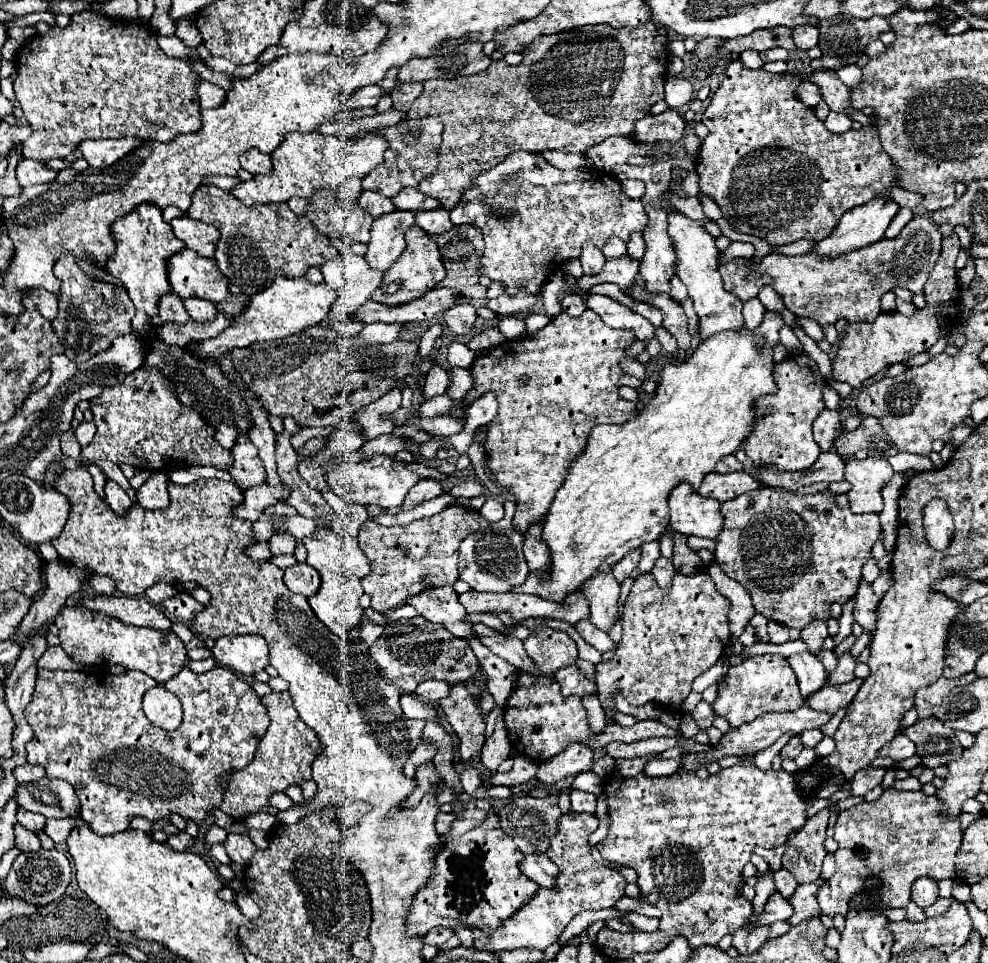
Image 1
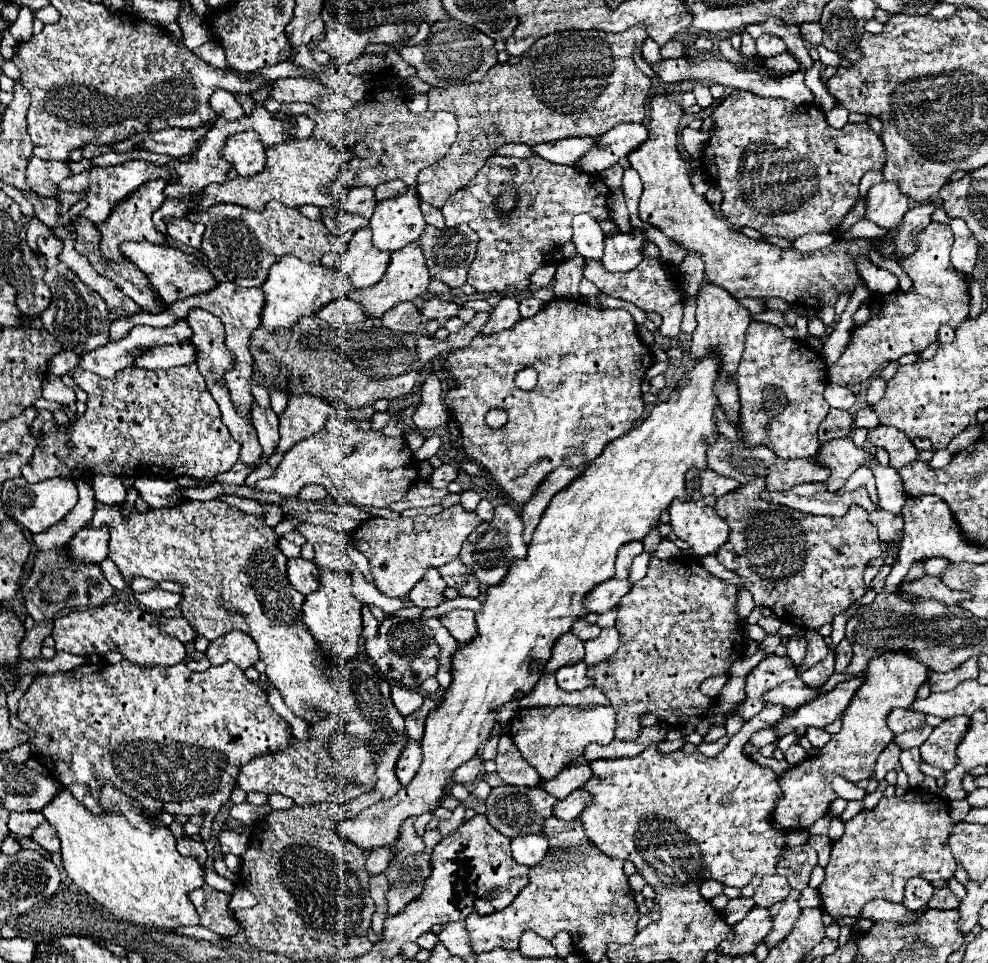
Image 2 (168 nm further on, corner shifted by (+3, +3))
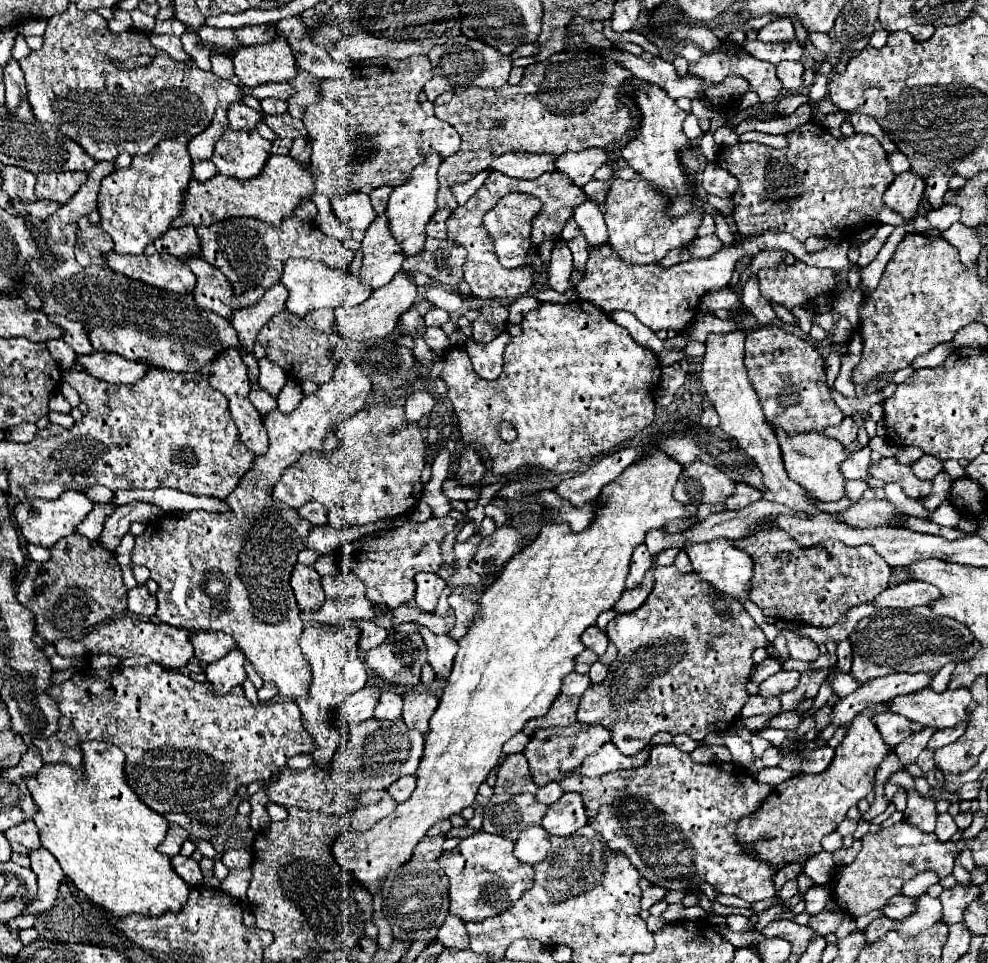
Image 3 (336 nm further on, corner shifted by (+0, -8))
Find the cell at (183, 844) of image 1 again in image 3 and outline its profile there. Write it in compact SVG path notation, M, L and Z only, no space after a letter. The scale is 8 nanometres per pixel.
M176 855L172 857L172 867L176 869L176 873L180 877L184 877L184 881L188 881L188 885L196 887L202 883L202 873L200 873L200 865L194 857L184 857L184 855Z

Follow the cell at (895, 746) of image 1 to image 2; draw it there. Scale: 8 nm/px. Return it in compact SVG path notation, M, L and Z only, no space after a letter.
M923 726L923 728L917 728L917 730L909 730L909 732L895 736L894 742L897 742L902 750L915 748L915 746L921 746L927 740L931 730L933 730L933 726Z

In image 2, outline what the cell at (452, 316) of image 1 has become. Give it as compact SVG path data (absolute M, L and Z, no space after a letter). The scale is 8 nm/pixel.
M431 296L423 302L421 306L421 314L427 320L439 320L439 318L453 318L459 312L459 304L455 302L447 302L447 300L439 300L437 296Z

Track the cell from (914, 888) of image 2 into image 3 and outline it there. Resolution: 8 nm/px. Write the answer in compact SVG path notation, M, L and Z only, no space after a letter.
M896 895L892 897L886 907L884 907L884 915L890 917L890 919L896 919L896 921L902 921L906 917L910 917L918 907L918 899L914 897L906 897L906 895Z

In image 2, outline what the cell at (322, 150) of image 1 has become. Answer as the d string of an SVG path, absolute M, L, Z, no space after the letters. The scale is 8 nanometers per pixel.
M313 138L291 140L291 142L271 146L267 150L267 158L269 160L265 164L265 170L255 176L249 176L249 178L235 176L233 180L227 180L225 184L209 184L201 192L201 204L195 206L193 210L205 212L213 204L239 204L239 206L263 212L269 200L279 200L281 204L287 204L291 208L299 208L303 204L313 204L319 208L341 204L347 188L343 188L335 180L347 154L337 152L331 144L317 142Z

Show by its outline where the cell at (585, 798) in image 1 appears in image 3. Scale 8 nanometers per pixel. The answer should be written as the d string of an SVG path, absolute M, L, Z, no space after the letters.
M564 793L554 805L548 807L546 817L542 819L542 827L550 835L570 835L586 823L584 803L576 793Z

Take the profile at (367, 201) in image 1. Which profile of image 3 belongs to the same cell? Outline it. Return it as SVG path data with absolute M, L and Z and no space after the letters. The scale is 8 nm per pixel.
M348 193L332 199L332 209L336 217L352 231L366 229L374 219L376 211L370 205L370 197L364 193Z

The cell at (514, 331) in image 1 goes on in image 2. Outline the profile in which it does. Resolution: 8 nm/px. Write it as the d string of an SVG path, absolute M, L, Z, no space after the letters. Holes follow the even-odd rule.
M489 156L485 166L477 172L477 176L465 188L461 188L453 198L449 198L445 202L445 206L441 208L445 222L447 224L467 224L479 236L477 254L475 254L475 260L469 266L467 282L475 288L475 292L499 292L503 296L499 306L491 312L489 324L485 324L485 328L481 330L485 336L507 330L521 320L519 304L515 302L513 296L517 296L521 292L523 294L529 292L531 290L529 276L537 268L545 266L547 260L559 250L559 246L563 246L567 240L571 240L571 220L573 220L573 216L583 214L583 212L591 214L593 218L603 216L607 212L607 198L609 198L609 188L603 184L603 180L599 176L589 176L589 174L579 172L579 168L575 168L575 166L549 164L547 160L541 160L539 156L529 156L529 158ZM513 186L517 188L519 202L517 202L517 208L507 216L507 220L503 220L503 218L497 216L493 204L505 188L513 188Z

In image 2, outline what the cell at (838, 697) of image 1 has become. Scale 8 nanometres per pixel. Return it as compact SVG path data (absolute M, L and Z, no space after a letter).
M793 678L793 680L787 680L785 684L781 684L779 688L771 688L769 692L765 692L763 700L765 704L785 704L789 710L797 708L799 704L805 704L809 700L815 698L815 690L813 688L807 688L801 678Z

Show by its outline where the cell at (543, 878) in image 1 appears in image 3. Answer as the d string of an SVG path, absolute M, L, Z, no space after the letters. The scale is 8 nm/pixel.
M532 825L520 833L514 845L514 855L522 863L540 863L544 861L548 849L548 833L542 829L542 825Z

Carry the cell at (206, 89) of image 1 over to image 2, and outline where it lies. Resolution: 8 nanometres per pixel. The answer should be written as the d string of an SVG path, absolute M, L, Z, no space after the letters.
M217 90L211 96L211 108L225 120L239 120L245 114L241 104L235 100L235 96L225 90Z

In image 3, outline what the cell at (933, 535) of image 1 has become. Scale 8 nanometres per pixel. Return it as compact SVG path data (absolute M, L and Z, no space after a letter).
M940 471L940 475L936 475L936 479L932 479L932 483L934 483L932 493L928 495L928 499L922 501L926 511L936 511L936 507L948 499L952 477L946 471Z

